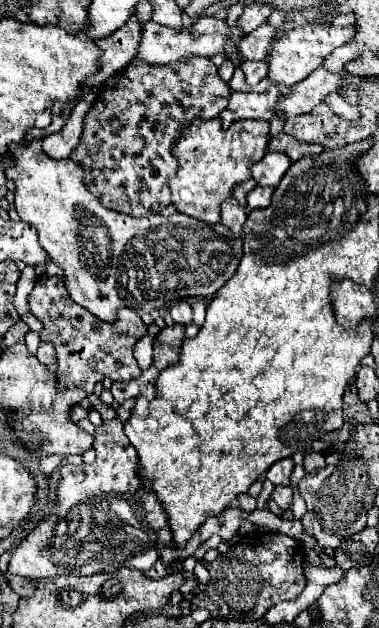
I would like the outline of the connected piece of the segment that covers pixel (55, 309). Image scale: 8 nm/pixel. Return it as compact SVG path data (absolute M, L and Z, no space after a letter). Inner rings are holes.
M40 277L28 295L28 305L44 325L40 331L40 341L56 347L56 377L62 385L78 387L90 393L94 383L102 381L104 377L110 377L112 381L130 381L142 375L132 349L136 341L146 335L146 325L132 309L120 309L120 319L114 325L104 323L68 299L68 291L64 291L64 283L58 277Z

